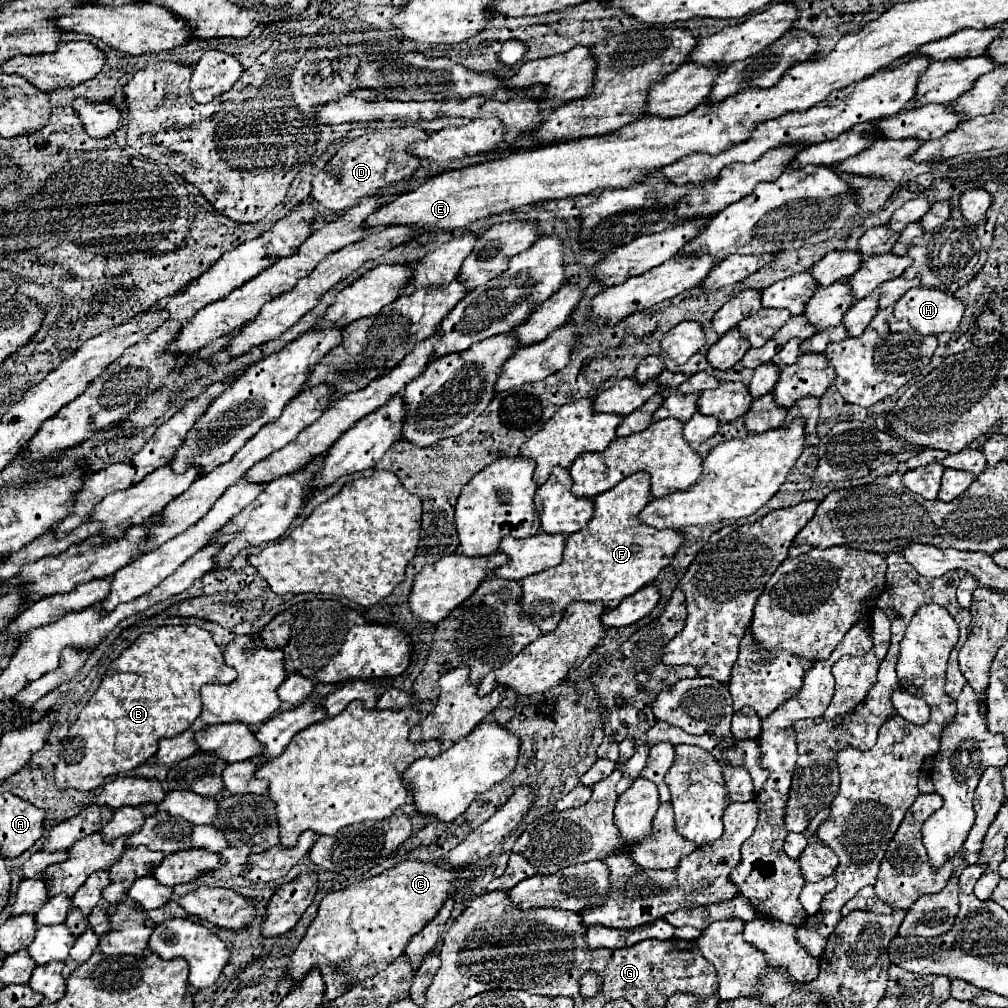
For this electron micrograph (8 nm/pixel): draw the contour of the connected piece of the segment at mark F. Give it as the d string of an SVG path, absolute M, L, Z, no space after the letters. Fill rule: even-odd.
M646 472L632 474L614 490L594 498L594 516L584 530L566 538L562 562L536 576L522 580L522 608L534 618L538 614L538 628L542 634L552 632L570 602L602 602L606 608L616 608L626 596L650 584L658 572L670 564L670 558L682 544L682 534L674 530L654 530L640 526L638 512L650 498L650 476ZM532 606L538 606L532 610ZM532 610L532 612L530 612Z

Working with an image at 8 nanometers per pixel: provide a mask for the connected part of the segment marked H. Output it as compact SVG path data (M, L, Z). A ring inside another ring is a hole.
M918 286L908 290L896 304L894 316L898 320L908 320L920 334L942 334L954 332L960 324L964 306L954 310L954 302L960 302L936 288Z

